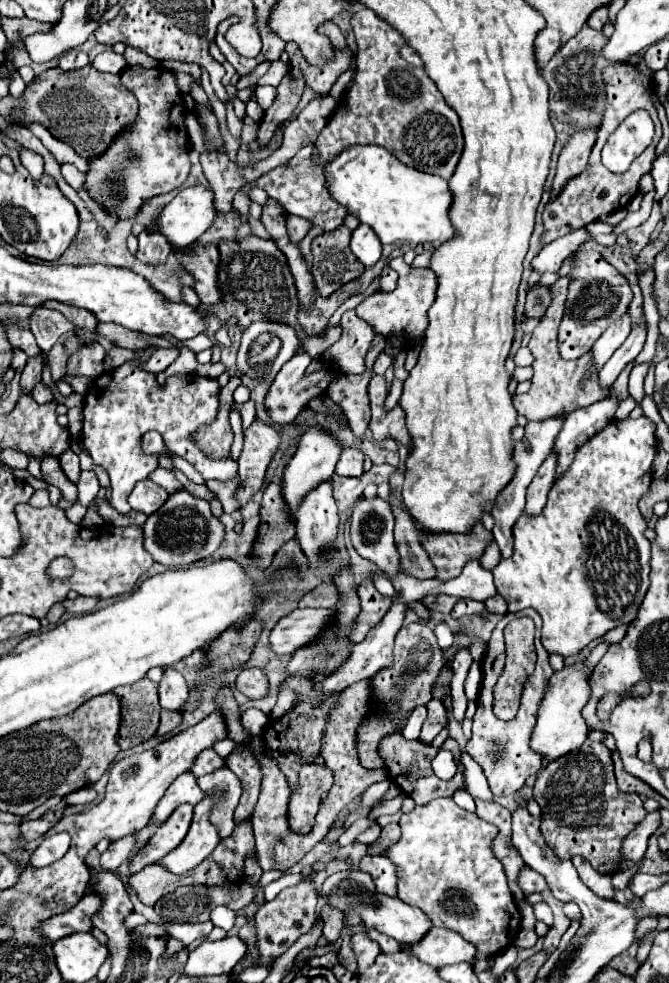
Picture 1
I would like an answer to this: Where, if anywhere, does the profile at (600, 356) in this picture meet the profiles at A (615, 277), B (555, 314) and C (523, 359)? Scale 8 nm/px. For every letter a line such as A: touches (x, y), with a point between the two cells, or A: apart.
A: touches (605, 330)
B: touches (591, 363)
C: apart

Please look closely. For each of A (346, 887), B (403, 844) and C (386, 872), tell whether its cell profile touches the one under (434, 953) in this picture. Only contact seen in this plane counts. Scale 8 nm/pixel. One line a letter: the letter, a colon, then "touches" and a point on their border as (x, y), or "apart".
A: touches (422, 937)
B: touches (462, 936)
C: apart

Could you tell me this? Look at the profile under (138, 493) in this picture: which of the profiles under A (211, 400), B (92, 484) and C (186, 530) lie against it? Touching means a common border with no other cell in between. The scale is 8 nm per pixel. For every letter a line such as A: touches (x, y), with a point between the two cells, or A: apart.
A: touches (131, 492)
B: apart
C: touches (160, 507)

